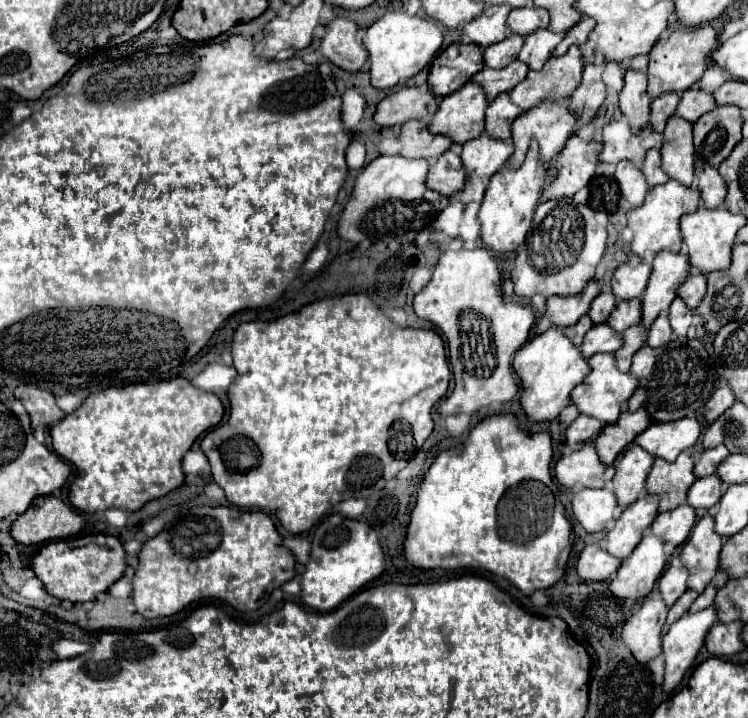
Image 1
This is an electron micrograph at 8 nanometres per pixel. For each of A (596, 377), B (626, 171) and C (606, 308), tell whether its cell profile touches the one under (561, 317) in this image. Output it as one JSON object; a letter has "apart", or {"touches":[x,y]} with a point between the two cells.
{"A":"apart","B":"apart","C":{"touches":[592,301]}}

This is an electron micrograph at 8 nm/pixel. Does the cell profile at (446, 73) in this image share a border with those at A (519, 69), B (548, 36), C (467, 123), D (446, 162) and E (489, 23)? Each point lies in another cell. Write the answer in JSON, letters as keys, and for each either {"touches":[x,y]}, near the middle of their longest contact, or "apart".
{"A":{"touches":[477,72]},"B":"apart","C":{"touches":[456,89]},"D":"apart","E":{"touches":[473,43]}}

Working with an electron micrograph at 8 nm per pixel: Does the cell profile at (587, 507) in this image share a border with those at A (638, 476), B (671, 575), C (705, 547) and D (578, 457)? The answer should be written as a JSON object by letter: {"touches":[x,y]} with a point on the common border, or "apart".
{"A":{"touches":[616,496]},"B":"apart","C":"apart","D":{"touches":[583,486]}}

